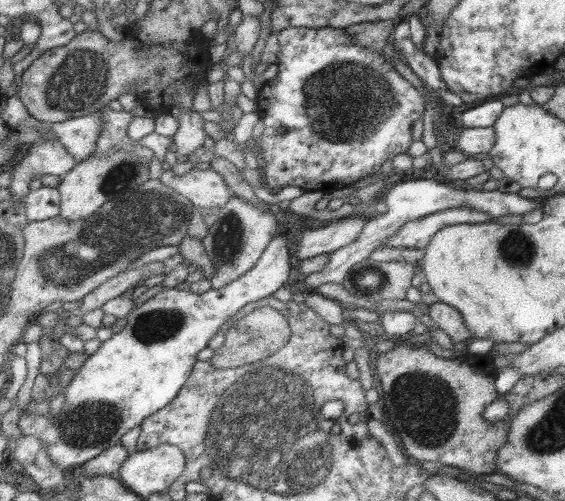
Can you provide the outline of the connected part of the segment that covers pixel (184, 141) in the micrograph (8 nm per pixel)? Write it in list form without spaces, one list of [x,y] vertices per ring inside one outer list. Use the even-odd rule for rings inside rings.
[[[180,106],[172,107],[167,113],[178,119],[178,128],[171,136],[175,144],[175,150],[178,155],[190,155],[203,145],[205,132],[203,129],[204,120],[199,112],[191,110],[181,110]]]

